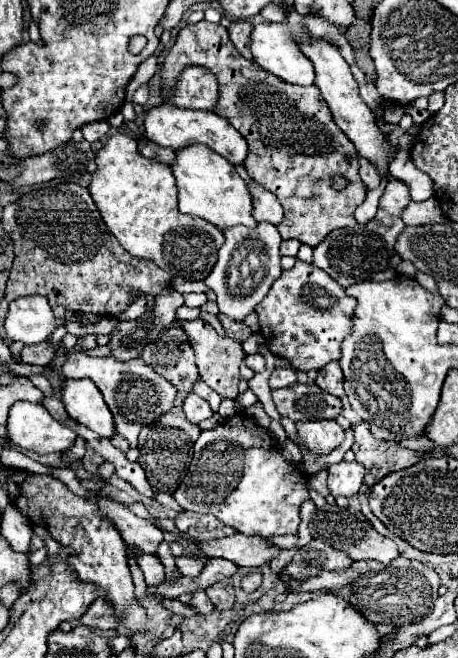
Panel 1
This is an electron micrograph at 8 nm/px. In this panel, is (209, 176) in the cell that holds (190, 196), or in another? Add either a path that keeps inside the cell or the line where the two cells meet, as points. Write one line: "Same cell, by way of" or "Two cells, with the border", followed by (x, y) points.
Same cell, by way of (201, 186)

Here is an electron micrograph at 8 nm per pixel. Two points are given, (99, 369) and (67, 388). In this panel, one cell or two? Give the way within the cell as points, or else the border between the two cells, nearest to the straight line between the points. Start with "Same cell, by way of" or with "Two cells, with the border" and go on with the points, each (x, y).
Two cells, with the border (64, 378), (89, 378), (96, 384), (98, 390), (102, 393), (103, 399), (106, 401), (107, 407), (112, 412), (114, 428), (117, 434)

